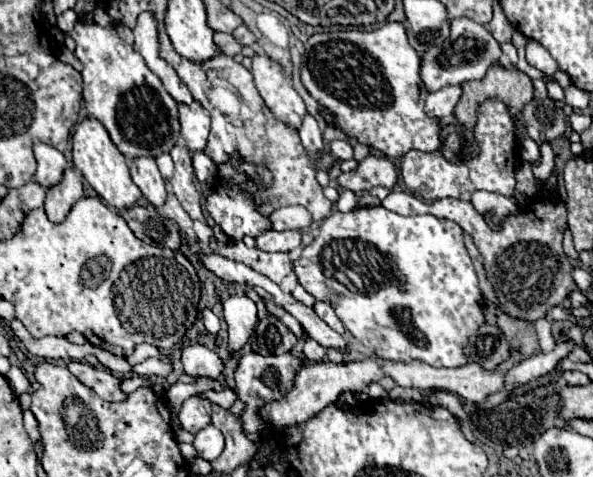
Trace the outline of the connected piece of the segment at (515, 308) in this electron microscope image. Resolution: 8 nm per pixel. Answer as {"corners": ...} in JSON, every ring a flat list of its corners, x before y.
{"corners":[[392,191,382,201,382,205,400,215,430,213,440,219,452,219,466,233,470,233,478,251,484,257,484,269,488,281,492,283,492,289,504,313,508,313,510,317,528,323,534,323,536,319,544,319,552,307,562,303,576,289,576,283,570,275,572,263,568,259,568,269,566,269,566,253,562,249,562,237,566,229,566,203,562,199,536,197,530,203,528,211,518,209,518,213,504,217,498,223,500,229,492,229,470,201,438,199,434,203,428,203,414,197,412,193]]}

